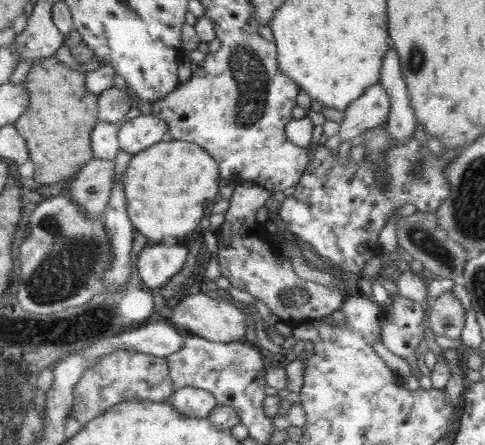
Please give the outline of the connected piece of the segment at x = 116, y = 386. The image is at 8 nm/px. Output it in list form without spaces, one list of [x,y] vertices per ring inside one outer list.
[[[120,349],[105,356],[90,368],[76,386],[76,406],[73,418],[86,425],[126,401],[171,403],[178,390],[170,372],[169,358],[144,354],[142,351]]]

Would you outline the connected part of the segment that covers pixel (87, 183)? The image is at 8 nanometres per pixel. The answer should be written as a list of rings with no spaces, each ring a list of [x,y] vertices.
[[[95,158],[85,166],[85,169],[76,176],[76,179],[74,178],[67,194],[74,197],[74,200],[89,214],[89,217],[102,219],[108,210],[109,202],[115,189],[115,178],[116,162]]]

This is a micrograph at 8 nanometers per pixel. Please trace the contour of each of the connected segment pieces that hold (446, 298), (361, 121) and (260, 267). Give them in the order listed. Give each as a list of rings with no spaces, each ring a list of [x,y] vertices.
[[[452,291],[442,293],[427,315],[427,332],[430,335],[460,338],[465,325],[465,308]]]
[[[380,81],[369,86],[360,98],[353,100],[344,110],[338,135],[342,141],[356,142],[369,128],[386,124],[390,99]]]
[[[246,181],[234,187],[224,224],[216,230],[221,276],[234,288],[249,292],[265,302],[270,312],[291,328],[313,320],[328,320],[334,310],[341,310],[343,292],[300,278],[290,259],[271,245],[270,235],[260,231],[256,212],[271,196],[269,190],[255,182]]]

